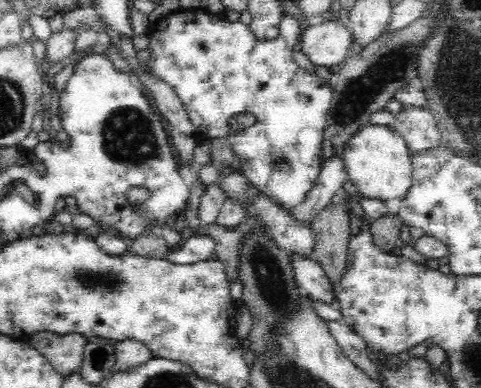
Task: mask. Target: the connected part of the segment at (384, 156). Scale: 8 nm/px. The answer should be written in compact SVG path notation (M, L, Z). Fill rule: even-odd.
M366 124L358 134L350 138L344 146L342 160L347 172L347 178L364 198L388 202L400 199L404 201L412 184L412 157L405 140L392 132L388 126Z

